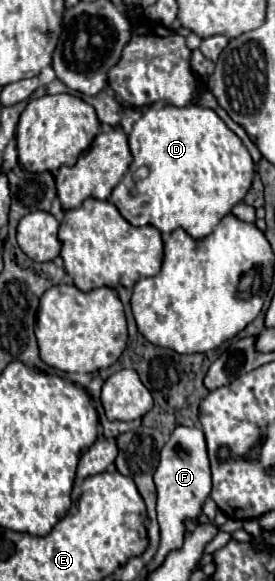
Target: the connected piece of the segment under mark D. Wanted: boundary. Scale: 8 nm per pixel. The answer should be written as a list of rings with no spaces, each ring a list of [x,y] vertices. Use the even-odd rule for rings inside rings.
[[[159,102],[147,106],[128,134],[128,146],[134,162],[112,190],[110,202],[132,226],[154,226],[160,232],[182,228],[190,238],[200,240],[250,190],[254,176],[250,152],[210,108],[196,104],[184,108],[159,106]],[[140,166],[148,168],[148,176],[134,180],[132,174]]]

